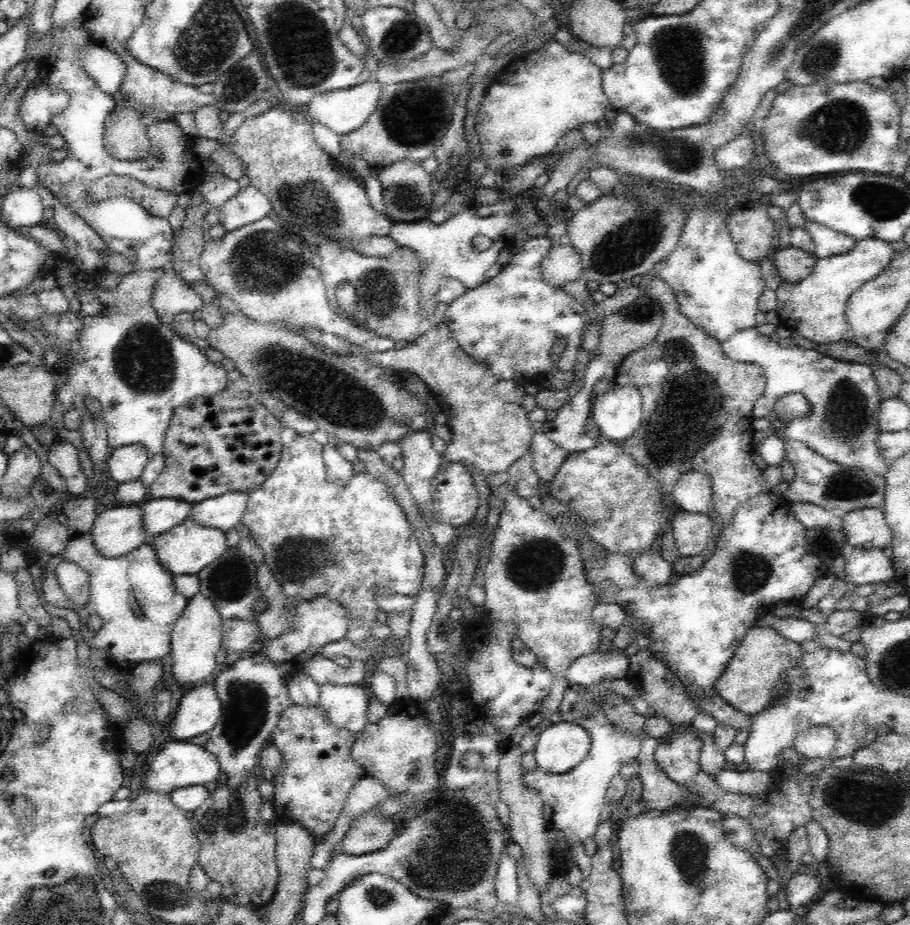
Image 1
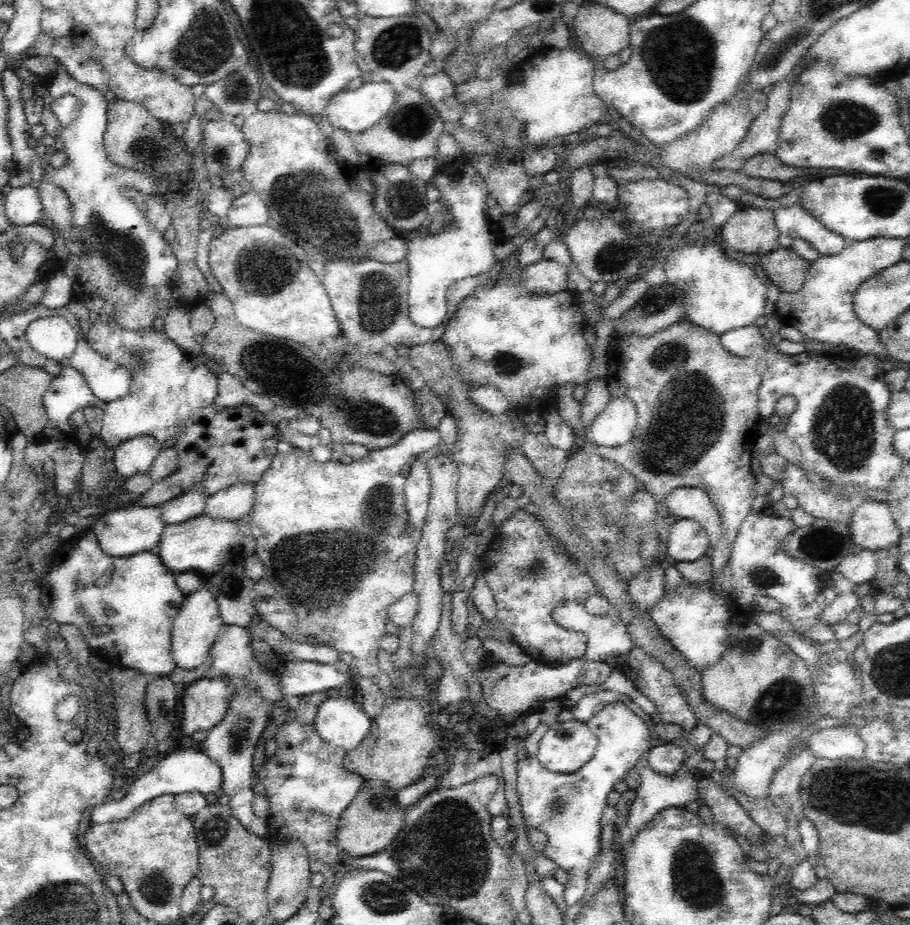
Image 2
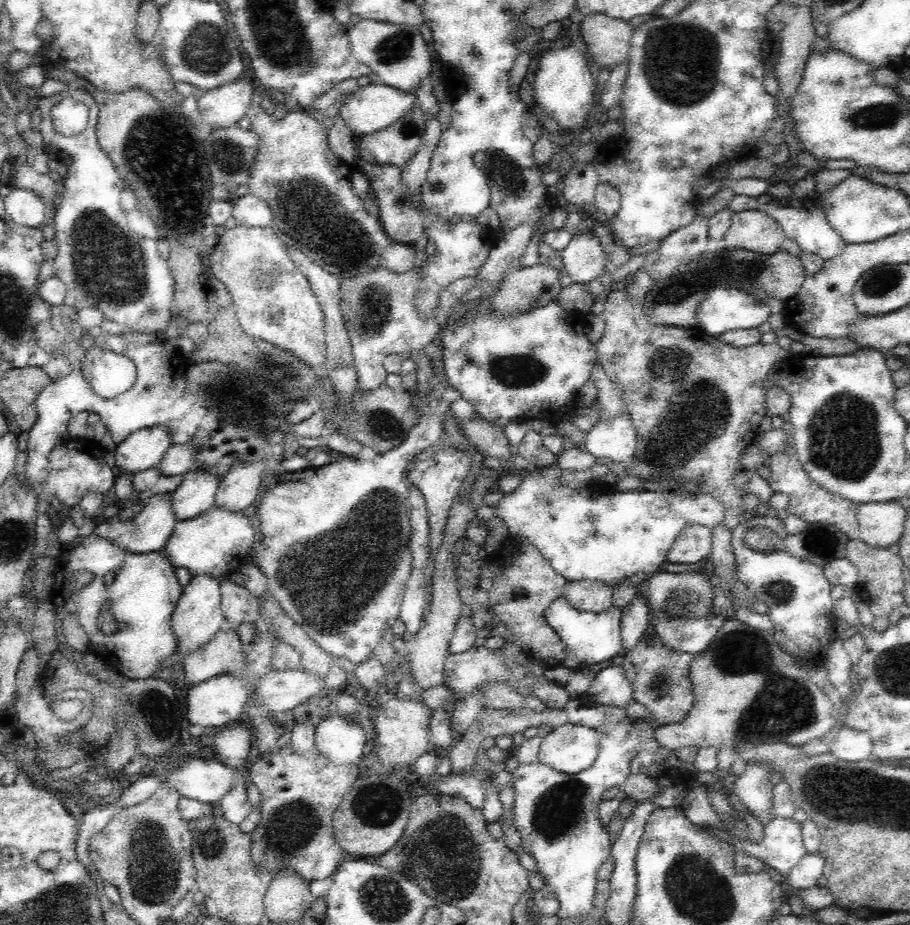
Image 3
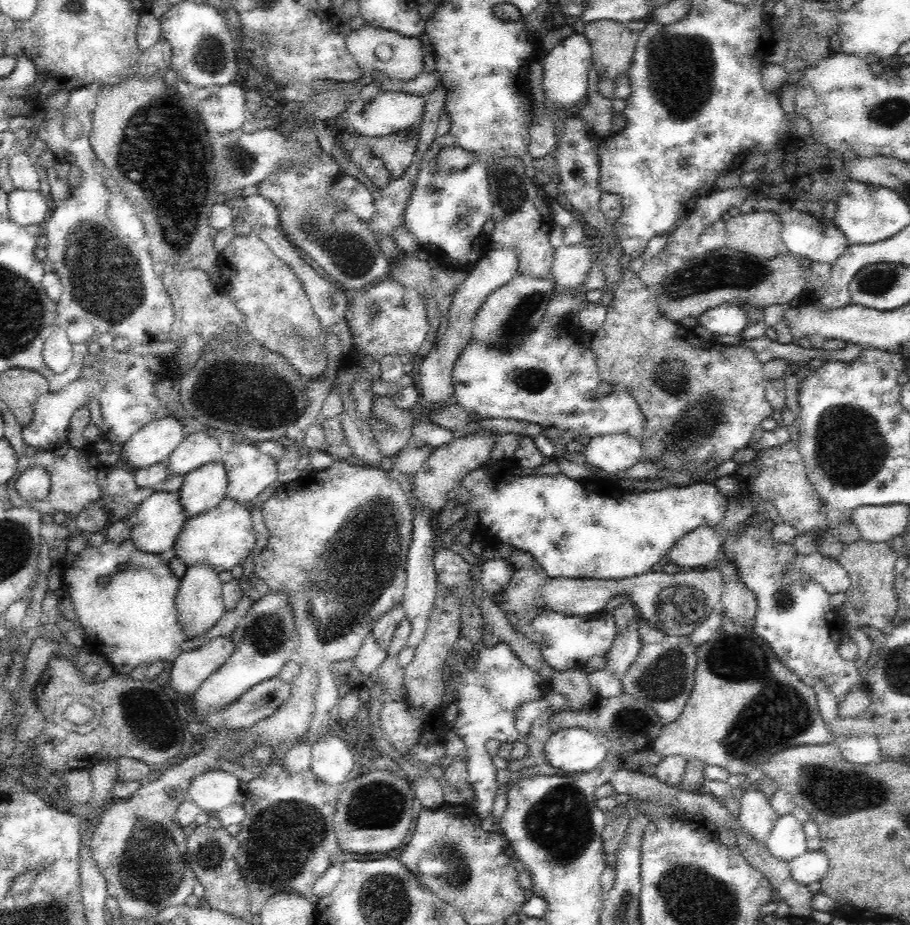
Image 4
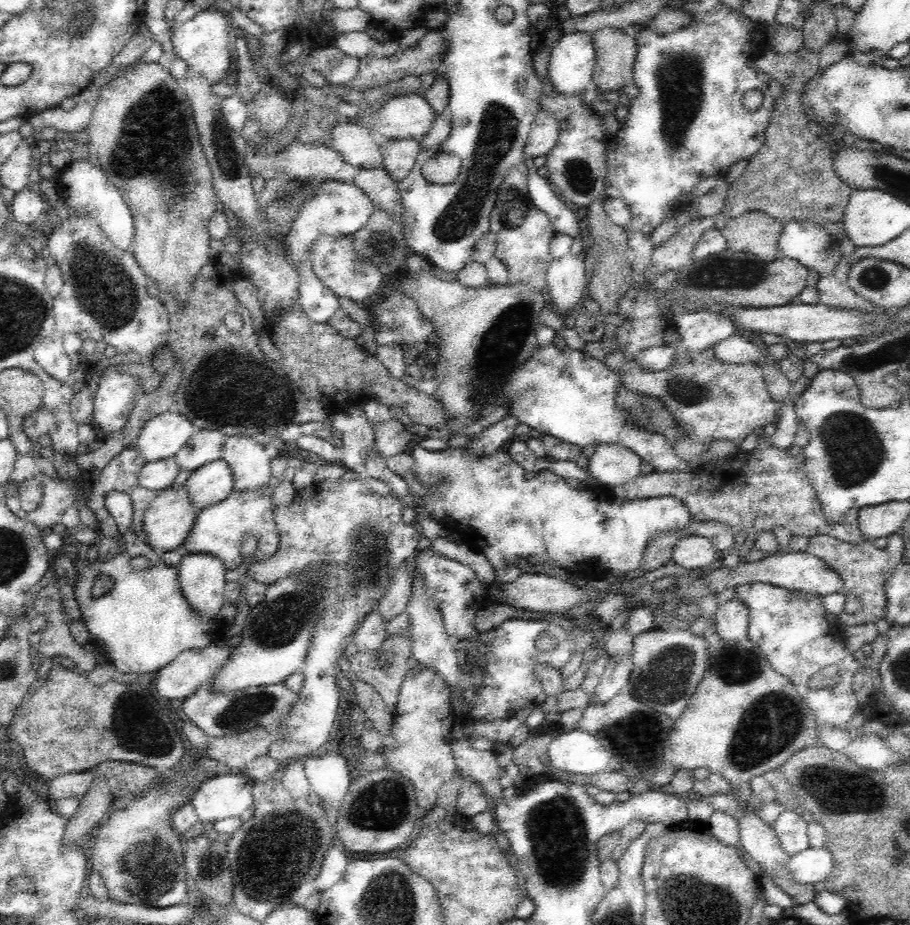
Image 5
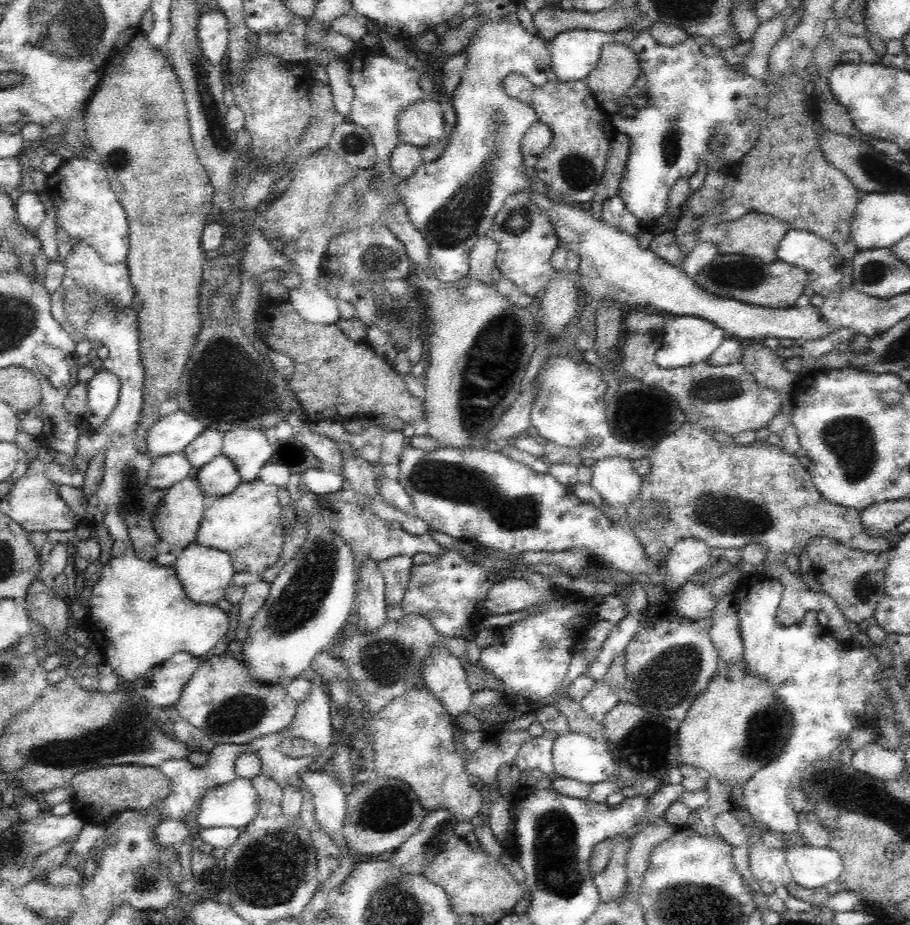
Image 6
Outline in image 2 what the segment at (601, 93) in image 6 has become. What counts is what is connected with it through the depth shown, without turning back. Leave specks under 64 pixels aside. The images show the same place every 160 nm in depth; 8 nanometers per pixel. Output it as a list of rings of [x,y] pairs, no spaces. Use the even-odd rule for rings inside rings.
[[[584,1],[570,29],[582,50],[603,60],[629,46],[630,20],[606,5]]]

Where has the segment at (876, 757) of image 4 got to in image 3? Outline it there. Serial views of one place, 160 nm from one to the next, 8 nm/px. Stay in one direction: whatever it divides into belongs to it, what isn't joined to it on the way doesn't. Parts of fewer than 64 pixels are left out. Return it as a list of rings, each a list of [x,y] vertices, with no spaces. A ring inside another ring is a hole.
[[[842,724],[838,728],[834,742],[829,745],[828,752],[846,761],[868,759],[871,758],[872,739],[868,732],[862,732]]]

